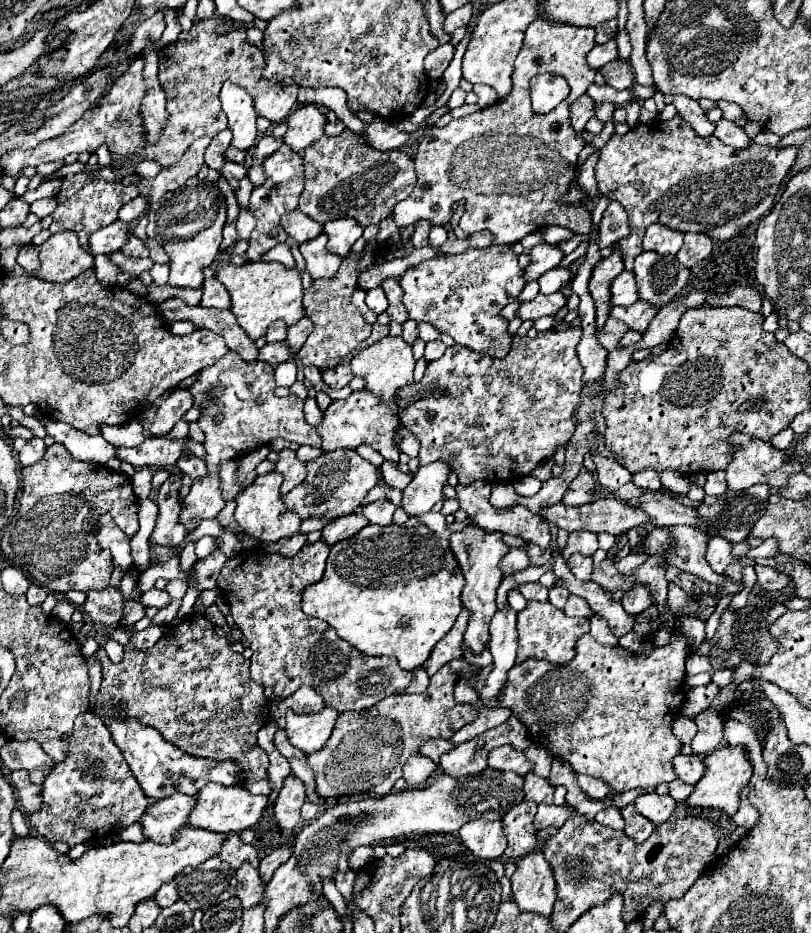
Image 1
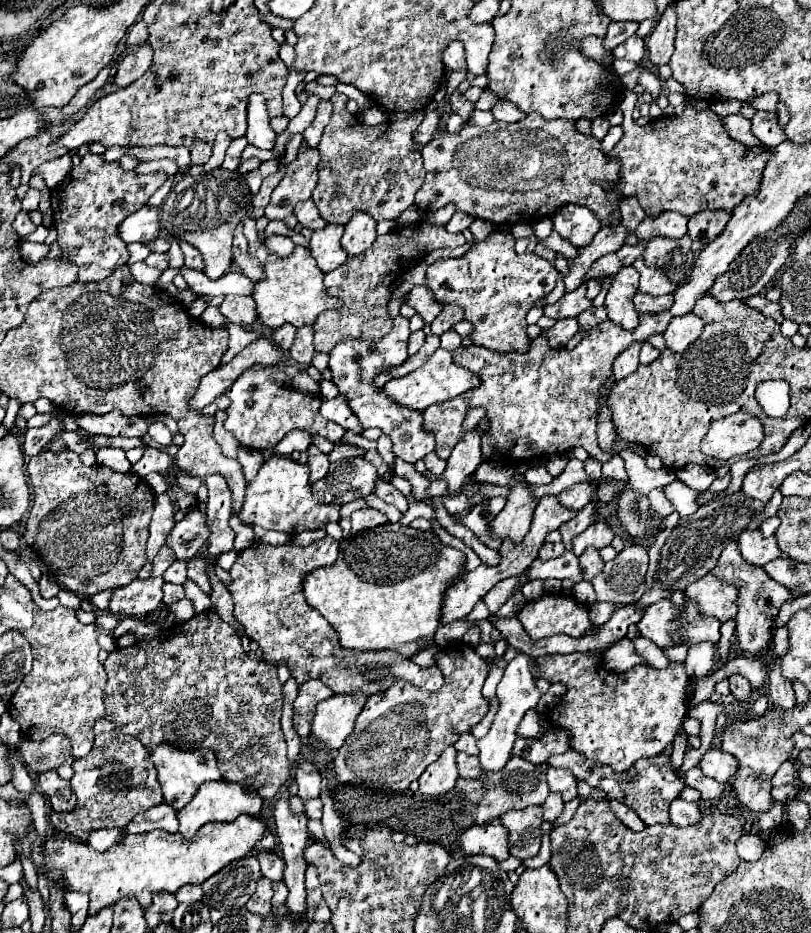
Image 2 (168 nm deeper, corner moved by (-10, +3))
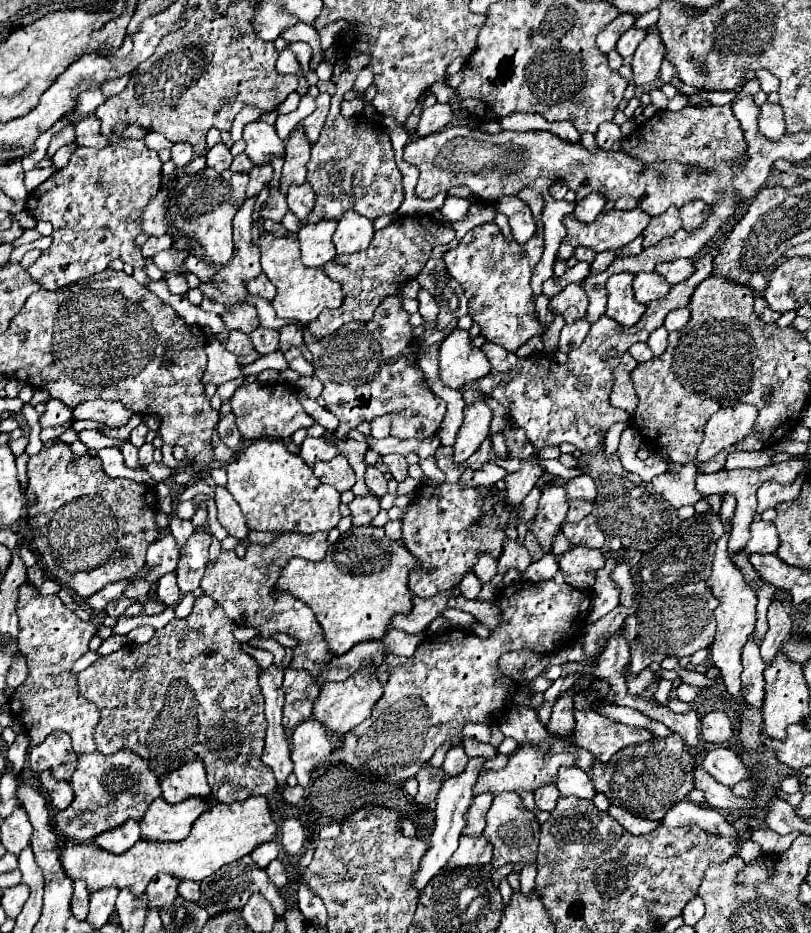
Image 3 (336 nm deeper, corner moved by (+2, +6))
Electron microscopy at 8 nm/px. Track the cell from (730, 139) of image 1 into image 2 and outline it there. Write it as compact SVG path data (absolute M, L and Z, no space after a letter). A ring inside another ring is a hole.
M755 112L751 118L751 134L759 138L765 148L771 150L787 138L783 134L783 128L777 124L777 114L773 112Z

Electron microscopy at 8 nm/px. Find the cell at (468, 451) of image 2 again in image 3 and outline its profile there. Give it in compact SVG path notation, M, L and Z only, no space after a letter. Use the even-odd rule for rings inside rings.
M475 399L471 405L463 409L463 415L465 415L465 421L453 445L457 463L463 463L465 459L469 459L479 449L479 445L489 437L489 425L493 419L493 411L483 399Z

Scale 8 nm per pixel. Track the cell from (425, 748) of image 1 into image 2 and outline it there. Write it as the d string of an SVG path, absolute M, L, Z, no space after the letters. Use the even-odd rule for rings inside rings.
M461 734L461 738L453 744L453 748L457 752L467 752L467 754L477 754L477 746L475 746L475 736L473 734Z

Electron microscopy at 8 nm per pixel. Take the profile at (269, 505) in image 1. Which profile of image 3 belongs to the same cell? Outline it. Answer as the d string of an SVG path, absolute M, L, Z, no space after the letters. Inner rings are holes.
M251 441L249 447L227 465L227 475L227 491L239 503L249 531L317 533L331 531L341 519L341 493L331 485L323 485L299 455L287 451L283 441Z

